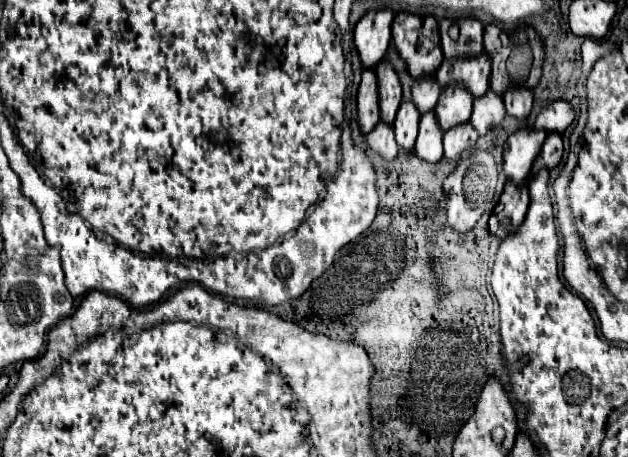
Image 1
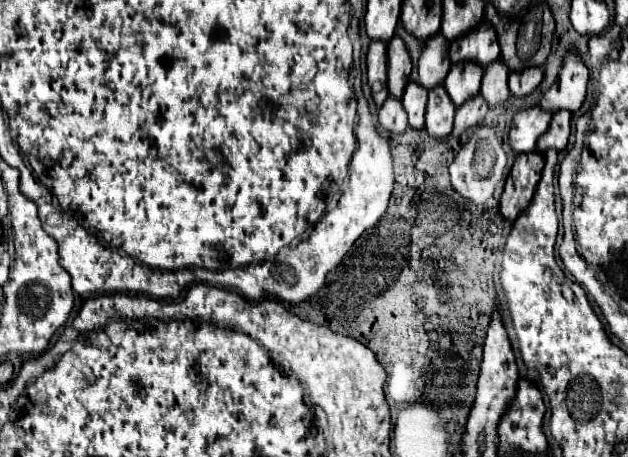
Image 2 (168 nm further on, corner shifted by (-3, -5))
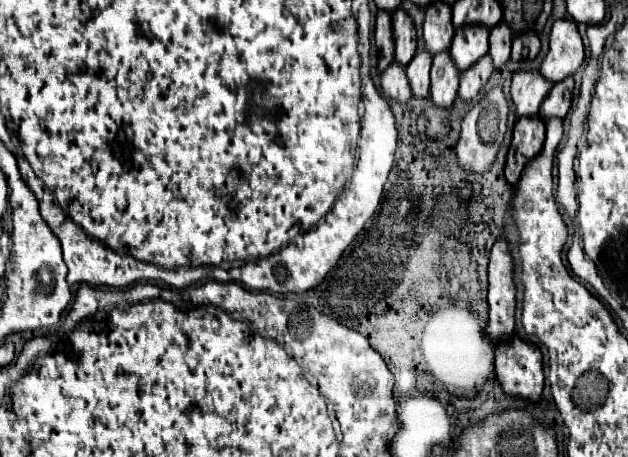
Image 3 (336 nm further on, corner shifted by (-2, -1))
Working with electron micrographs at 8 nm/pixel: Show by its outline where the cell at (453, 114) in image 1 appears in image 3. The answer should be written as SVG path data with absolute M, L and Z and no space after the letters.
M465 29L465 33L455 33L453 45L449 49L451 59L459 73L465 73L489 51L489 33L485 29Z

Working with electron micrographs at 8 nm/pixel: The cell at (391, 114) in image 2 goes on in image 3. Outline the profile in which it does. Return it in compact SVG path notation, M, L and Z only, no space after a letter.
M391 63L389 69L381 73L381 91L387 99L397 103L407 103L411 99L411 89L405 81L405 69L401 69L401 65Z

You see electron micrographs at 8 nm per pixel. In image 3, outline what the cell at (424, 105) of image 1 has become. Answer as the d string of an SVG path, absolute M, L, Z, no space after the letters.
M431 5L425 9L425 25L423 25L423 39L425 39L425 49L431 57L437 53L443 53L451 47L453 41L453 25L451 25L451 7L441 5Z

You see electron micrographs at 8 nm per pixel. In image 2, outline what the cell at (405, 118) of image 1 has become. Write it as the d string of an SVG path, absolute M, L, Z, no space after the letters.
M416 81L408 83L402 95L404 109L408 113L408 125L414 129L424 127L424 115L426 115L426 101L428 101L428 91L426 87L418 85Z

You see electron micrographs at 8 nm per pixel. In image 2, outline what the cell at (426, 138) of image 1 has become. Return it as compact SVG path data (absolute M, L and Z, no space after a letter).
M438 85L428 95L426 107L426 129L432 137L446 137L452 131L454 121L454 103L450 101L444 85Z

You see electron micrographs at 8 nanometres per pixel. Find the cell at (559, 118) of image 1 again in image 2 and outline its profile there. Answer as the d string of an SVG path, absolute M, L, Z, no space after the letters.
M570 49L564 57L564 65L560 69L556 83L544 93L540 105L552 113L560 109L576 111L580 109L586 97L586 83L588 83L588 69L578 51Z

